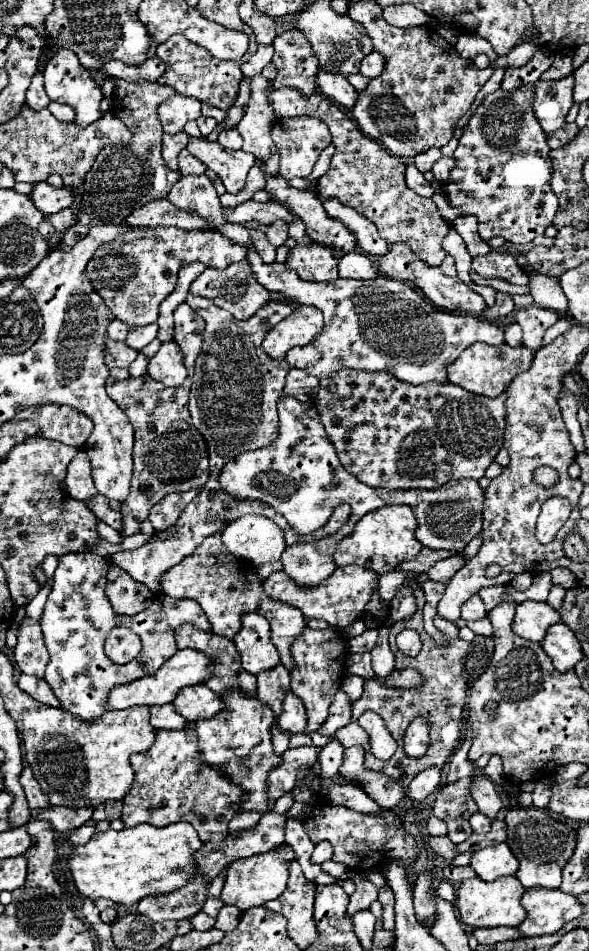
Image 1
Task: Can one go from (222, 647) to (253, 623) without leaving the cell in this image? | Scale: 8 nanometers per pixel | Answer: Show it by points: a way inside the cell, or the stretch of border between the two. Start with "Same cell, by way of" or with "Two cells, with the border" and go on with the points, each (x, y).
Two cells, with the border (233, 639), (234, 644), (236, 644), (236, 648), (238, 649), (243, 669), (246, 670), (247, 673), (257, 675)

